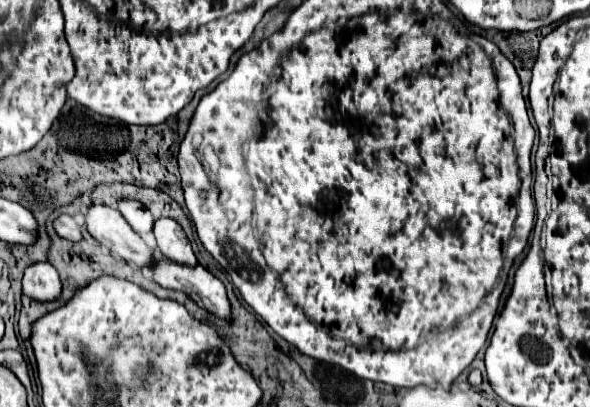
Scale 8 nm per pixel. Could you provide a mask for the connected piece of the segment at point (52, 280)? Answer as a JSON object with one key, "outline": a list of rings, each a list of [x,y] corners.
{"outline":[[[33,263],[23,273],[23,293],[37,301],[53,301],[61,293],[61,281],[53,265]]]}

